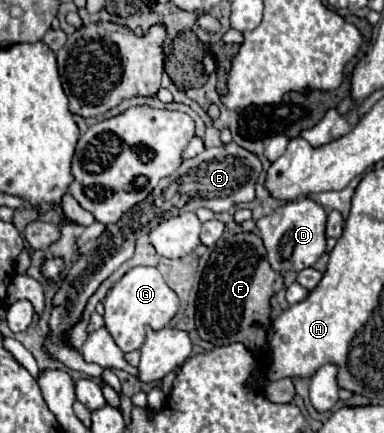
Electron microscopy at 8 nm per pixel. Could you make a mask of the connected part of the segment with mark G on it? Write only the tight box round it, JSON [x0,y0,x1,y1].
[105,267,179,353]

